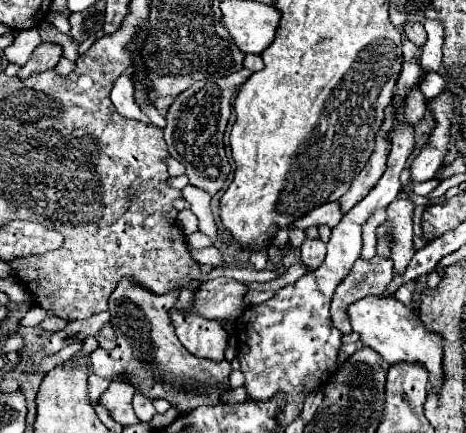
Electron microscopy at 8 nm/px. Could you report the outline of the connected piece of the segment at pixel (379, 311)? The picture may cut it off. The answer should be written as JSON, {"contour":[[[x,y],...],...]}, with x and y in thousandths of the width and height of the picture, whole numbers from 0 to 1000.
{"contour":[[[783,686],[783,691],[766,691],[762,700],[753,700],[745,709],[745,727],[753,737],[758,764],[775,774],[779,797],[805,806],[822,834],[830,834],[835,843],[861,838],[861,834],[895,834],[908,838],[921,857],[921,894],[929,903],[942,903],[946,880],[951,880],[951,852],[946,852],[946,783],[929,769],[916,769],[903,751],[903,741],[895,737],[895,727],[886,727],[861,695],[852,695],[848,686]]]}

